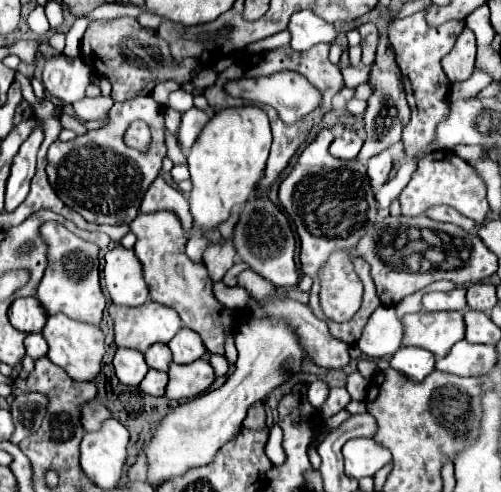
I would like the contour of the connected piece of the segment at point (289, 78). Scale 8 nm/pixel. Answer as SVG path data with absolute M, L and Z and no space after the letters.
M279 72L253 78L253 102L269 104L289 126L321 106L321 94L301 74Z

